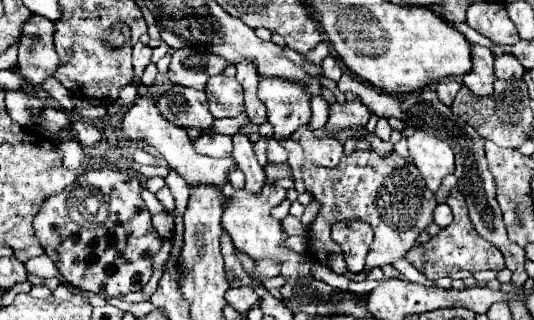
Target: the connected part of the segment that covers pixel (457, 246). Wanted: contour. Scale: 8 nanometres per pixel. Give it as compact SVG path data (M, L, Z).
M451 189L451 193L447 195L445 203L451 207L453 211L453 223L445 229L441 229L431 241L427 241L425 245L413 247L407 253L407 261L411 265L415 265L423 275L427 275L431 281L439 279L439 277L449 277L455 271L481 271L481 269L493 269L493 271L501 271L505 267L503 255L499 253L497 247L493 247L489 241L485 241L473 227L473 223L469 221L467 215L467 207L465 207L465 197L457 191Z

